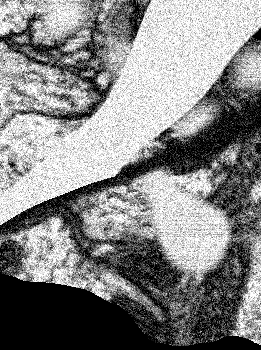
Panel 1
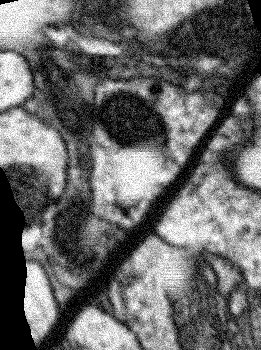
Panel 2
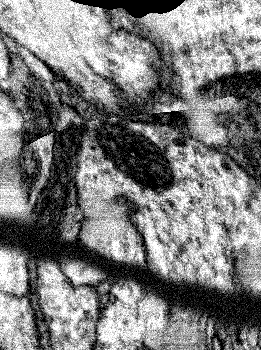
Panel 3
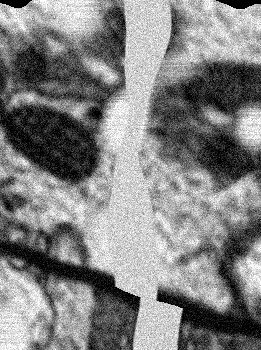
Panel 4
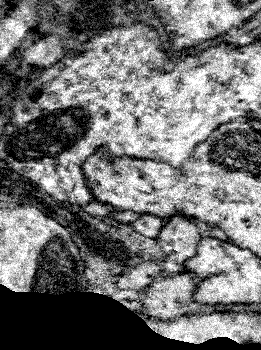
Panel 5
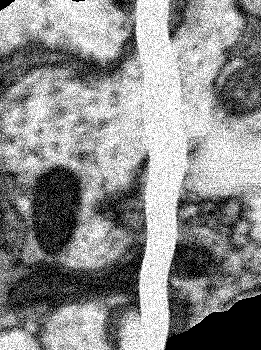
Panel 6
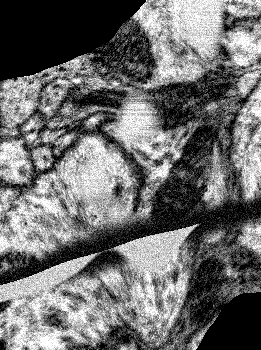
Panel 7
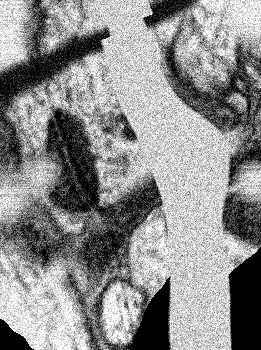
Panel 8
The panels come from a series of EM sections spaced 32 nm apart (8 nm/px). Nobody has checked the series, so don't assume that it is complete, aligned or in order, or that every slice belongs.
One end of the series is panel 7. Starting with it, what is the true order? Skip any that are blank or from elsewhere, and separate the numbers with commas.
7, 5, 3, 6, 8, 1, 4, 2

